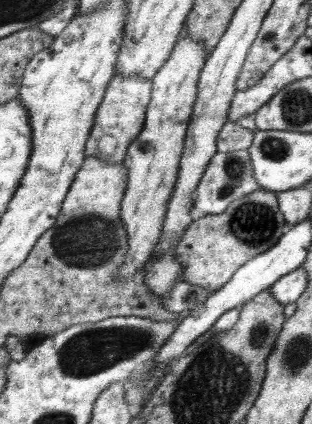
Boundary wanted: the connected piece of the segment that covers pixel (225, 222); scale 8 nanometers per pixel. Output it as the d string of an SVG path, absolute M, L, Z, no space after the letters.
M264 189L232 201L223 214L212 214L196 219L191 229L183 236L176 250L180 262L185 266L183 279L213 293L222 288L235 272L278 243L288 229L277 196Z

